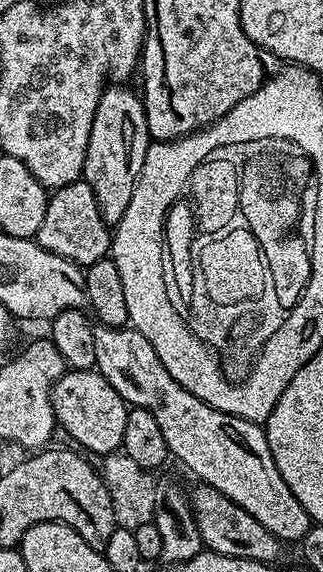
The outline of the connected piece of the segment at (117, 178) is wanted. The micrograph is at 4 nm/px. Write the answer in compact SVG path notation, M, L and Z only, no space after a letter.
M126 85L106 87L96 105L82 170L82 178L92 185L92 191L96 193L104 221L111 225L122 220L128 201L132 201L136 181L144 169L144 157L152 142L146 120L146 104L143 96L135 91L129 91Z

